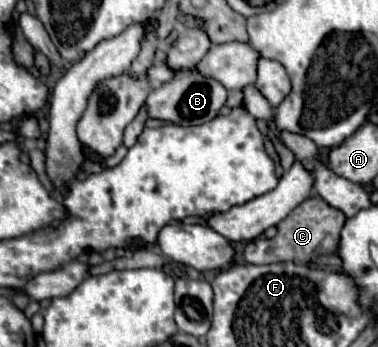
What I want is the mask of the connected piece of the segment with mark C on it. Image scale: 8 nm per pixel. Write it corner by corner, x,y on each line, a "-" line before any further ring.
313,196
303,200
285,220
277,224
275,238
255,238
247,242
243,252
245,262
249,264
273,264
273,262
297,262
297,264
311,264
315,258
325,254
335,254
339,248
339,234
345,224
345,214
331,208
323,198

